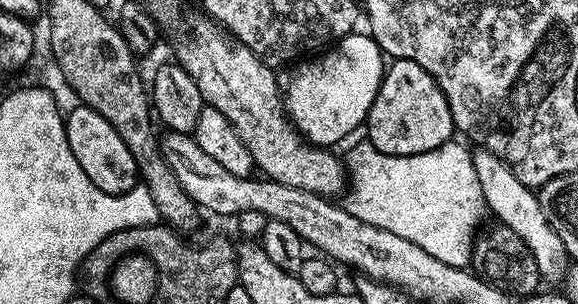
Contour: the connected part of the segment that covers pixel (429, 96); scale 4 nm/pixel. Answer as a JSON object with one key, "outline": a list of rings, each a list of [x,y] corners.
{"outline":[[[391,59],[386,64],[383,80],[373,95],[373,105],[367,114],[366,138],[381,153],[412,155],[437,149],[437,145],[452,142],[456,134],[455,122],[445,101],[445,93],[437,81],[417,61]]]}

